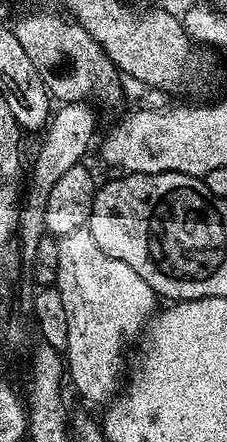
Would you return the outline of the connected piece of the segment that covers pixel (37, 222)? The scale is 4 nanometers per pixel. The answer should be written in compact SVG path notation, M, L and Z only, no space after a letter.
M69 102L60 105L58 109L52 113L45 129L42 131L43 139L39 142L39 151L35 154L35 163L30 163L29 178L31 174L31 187L26 187L25 201L22 203L22 214L19 220L18 237L23 237L23 254L21 250L21 262L24 267L30 268L34 258L37 256L37 244L41 242L45 236L43 228L43 213L45 212L45 204L49 200L49 192L53 192L53 184L57 184L57 180L61 180L62 174L69 172L69 168L80 165L84 161L83 157L87 154L87 149L91 146L91 141L95 138L95 114L90 110L92 107L87 102Z

